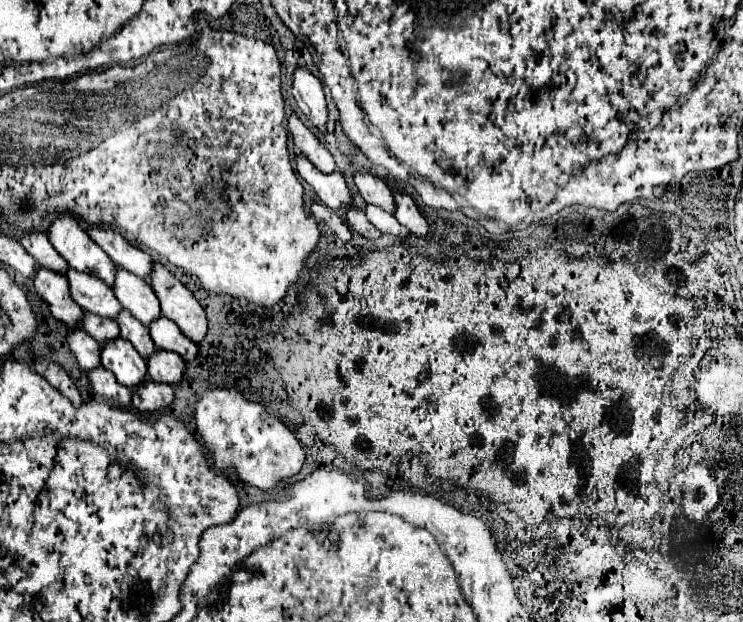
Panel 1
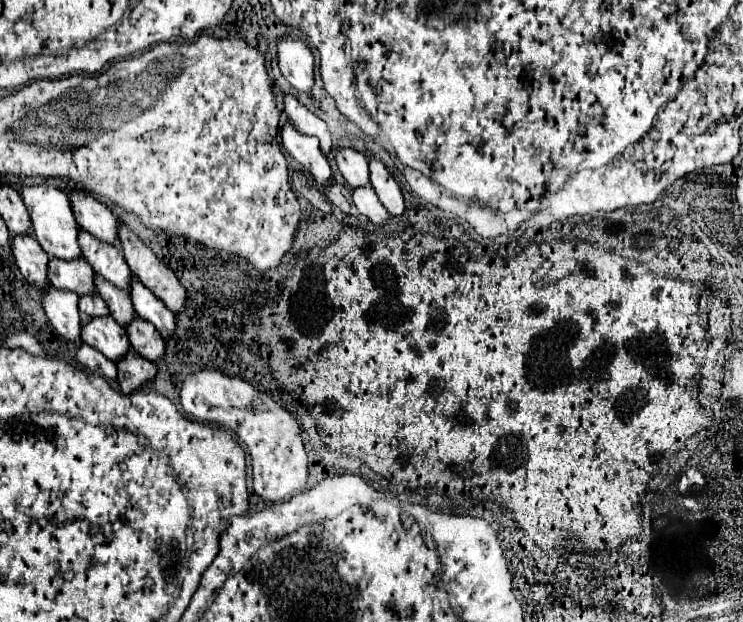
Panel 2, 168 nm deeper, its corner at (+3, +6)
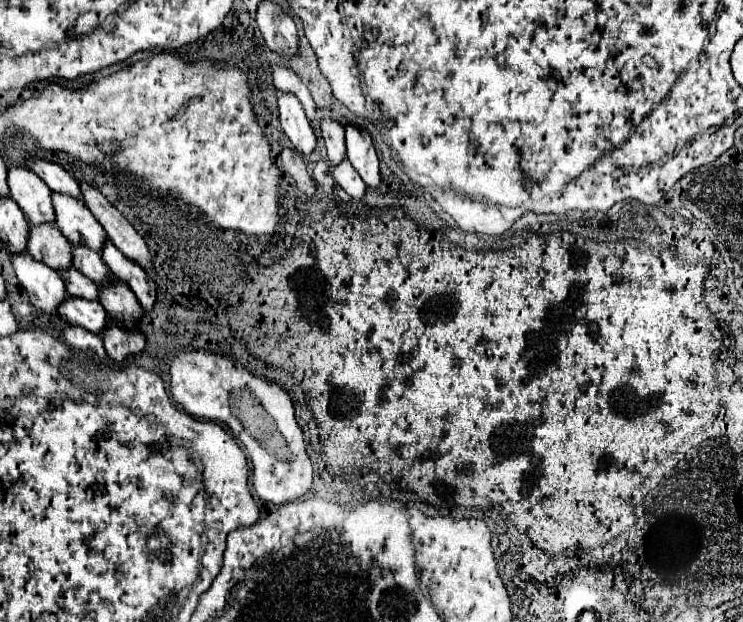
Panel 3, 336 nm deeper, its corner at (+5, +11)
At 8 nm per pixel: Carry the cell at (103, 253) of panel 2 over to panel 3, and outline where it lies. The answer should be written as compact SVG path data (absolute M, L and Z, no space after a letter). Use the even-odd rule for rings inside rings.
M52 193L54 207L58 213L58 229L72 245L86 245L96 253L102 253L106 245L106 231L94 219L90 209L82 201L74 201L72 197L62 197L60 193Z

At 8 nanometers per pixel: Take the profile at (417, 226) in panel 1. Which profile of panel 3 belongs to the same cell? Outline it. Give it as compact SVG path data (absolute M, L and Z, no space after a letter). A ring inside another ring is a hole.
M348 125L346 127L346 149L348 149L348 161L360 173L362 181L368 187L380 187L382 177L378 169L378 157L376 157L376 149L374 149L374 143L368 131Z

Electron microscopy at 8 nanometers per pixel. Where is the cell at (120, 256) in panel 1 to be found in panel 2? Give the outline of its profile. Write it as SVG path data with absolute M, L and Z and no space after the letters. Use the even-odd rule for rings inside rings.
M70 190L68 200L72 200L72 212L78 226L108 244L118 244L116 216L96 198L84 194L84 190Z

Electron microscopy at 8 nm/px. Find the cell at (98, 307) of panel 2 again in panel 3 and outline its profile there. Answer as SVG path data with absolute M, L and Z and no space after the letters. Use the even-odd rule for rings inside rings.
M70 269L70 273L62 273L62 277L66 281L66 291L70 297L80 297L80 299L88 299L88 301L100 299L98 285L94 285L94 281L90 281L88 277L82 277L82 273L78 273L78 269Z

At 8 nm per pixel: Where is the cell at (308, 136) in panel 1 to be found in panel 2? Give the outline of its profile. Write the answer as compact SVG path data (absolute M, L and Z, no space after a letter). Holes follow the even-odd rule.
M286 94L284 96L284 110L288 114L288 118L296 124L296 128L302 132L302 134L310 134L310 136L316 136L320 140L320 148L324 154L330 152L330 146L332 146L332 140L330 140L330 132L328 132L328 126L324 120L320 120L316 114L312 114L304 104L298 102L296 96L292 94Z

